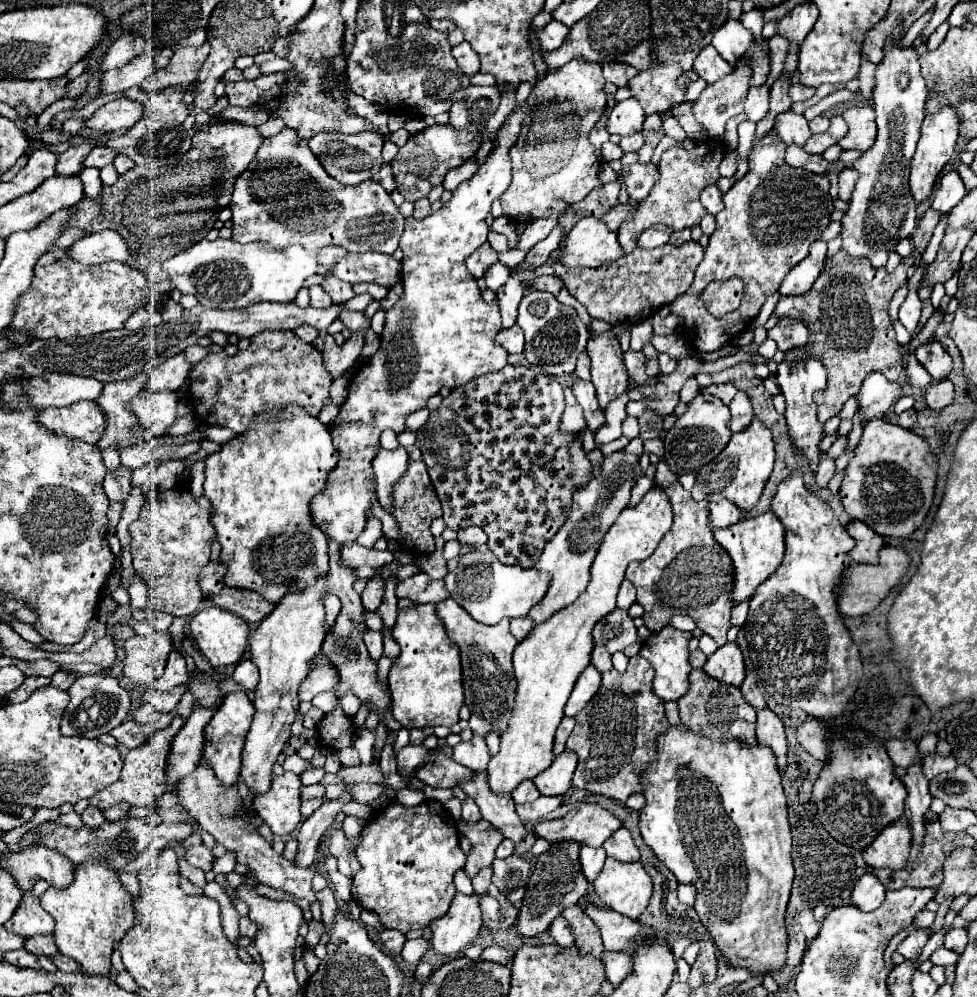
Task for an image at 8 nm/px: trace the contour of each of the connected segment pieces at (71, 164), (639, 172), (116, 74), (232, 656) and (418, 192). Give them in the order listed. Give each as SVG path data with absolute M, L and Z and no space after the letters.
M93 139L73 145L69 147L65 153L61 153L59 161L57 161L57 173L59 175L77 175L81 173L81 163L85 161L85 157L89 155L89 151L95 147L97 143Z
M651 161L649 163L633 163L633 165L627 165L621 169L621 181L625 183L625 189L629 193L629 199L631 201L643 201L653 185L657 183L659 179L659 167L653 165Z
M153 53L135 57L131 63L119 67L119 69L111 69L105 71L101 75L101 83L99 83L99 93L101 95L111 95L111 93L123 93L135 85L141 85L151 73L153 73L155 65L153 65Z
M203 607L199 613L189 617L189 633L187 633L199 647L199 651L205 655L205 659L215 667L223 669L227 665L237 663L247 647L247 637L249 637L249 625L241 621L237 615L219 609L219 607Z
M431 125L409 137L409 141L399 149L397 157L391 161L395 183L405 197L405 201L415 201L427 195L435 185L443 183L447 169L461 165L465 157L473 157L481 145L481 135L475 133L453 133L451 125Z

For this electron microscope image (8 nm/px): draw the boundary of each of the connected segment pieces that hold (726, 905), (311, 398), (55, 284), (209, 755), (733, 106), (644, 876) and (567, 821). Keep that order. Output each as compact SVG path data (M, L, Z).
M683 723L671 725L665 733L657 735L657 761L653 761L643 773L641 773L641 795L645 797L645 807L639 811L639 829L643 835L643 841L655 851L655 855L661 859L661 863L677 877L679 883L693 883L697 885L697 901L695 911L699 913L701 923L709 929L713 941L717 943L717 949L729 959L731 965L747 967L755 975L763 975L769 969L779 969L785 963L785 943L787 943L787 931L785 931L785 905L789 901L789 891L793 883L793 863L791 863L791 829L787 821L787 803L781 787L781 773L775 763L773 751L765 745L747 745L739 739L729 741L713 741L705 737L703 733L697 733L693 729L687 729Z
M261 331L251 337L251 343L245 351L237 351L233 357L217 357L217 353L207 355L191 369L191 403L203 423L215 427L231 427L235 433L241 433L241 429L249 427L257 411L275 411L287 403L301 405L309 415L317 417L319 409L329 403L331 381L333 377L327 373L321 353L313 349L311 343L303 343L295 337L293 331Z
M51 249L37 263L33 285L21 295L11 327L25 329L37 339L87 337L123 329L125 321L137 309L147 305L147 293L149 281L141 269L125 263L83 265L77 263L67 249Z
M243 691L237 693L229 693L223 697L221 707L217 709L217 713L213 715L213 719L205 725L203 733L205 733L205 743L203 743L203 759L207 761L207 765L215 771L215 777L221 781L223 787L231 787L235 785L239 771L241 771L241 751L243 751L243 743L245 743L245 735L249 731L251 719L253 719L253 703L249 701L249 697Z
M739 63L737 69L725 75L721 81L707 85L707 89L693 101L691 111L695 121L705 129L713 131L713 139L721 141L727 119L743 111L745 93L749 89L749 67Z
M607 857L603 871L593 883L593 891L613 911L637 919L649 905L653 885L641 861L621 863Z
M583 801L571 809L565 817L553 821L541 821L535 825L535 833L549 843L573 839L581 845L601 847L621 827L621 819L599 803Z

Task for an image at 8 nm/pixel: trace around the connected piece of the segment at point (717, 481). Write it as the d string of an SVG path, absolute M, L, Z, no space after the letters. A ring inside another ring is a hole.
M755 417L747 429L731 435L727 447L711 463L701 467L701 471L697 473L697 483L691 489L691 495L695 497L695 501L727 497L739 509L749 511L757 505L757 501L761 497L761 491L771 475L773 461L775 461L775 449L773 449L771 431L767 429L767 425L761 419Z

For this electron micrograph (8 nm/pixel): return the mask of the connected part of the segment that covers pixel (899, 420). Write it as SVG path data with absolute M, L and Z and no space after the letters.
M907 409L907 411L899 413L899 415L897 415L895 411L889 411L883 419L889 421L889 423L893 423L893 425L905 427L905 429L911 429L911 427L915 425L915 421L917 421L917 417L915 417L915 409Z

